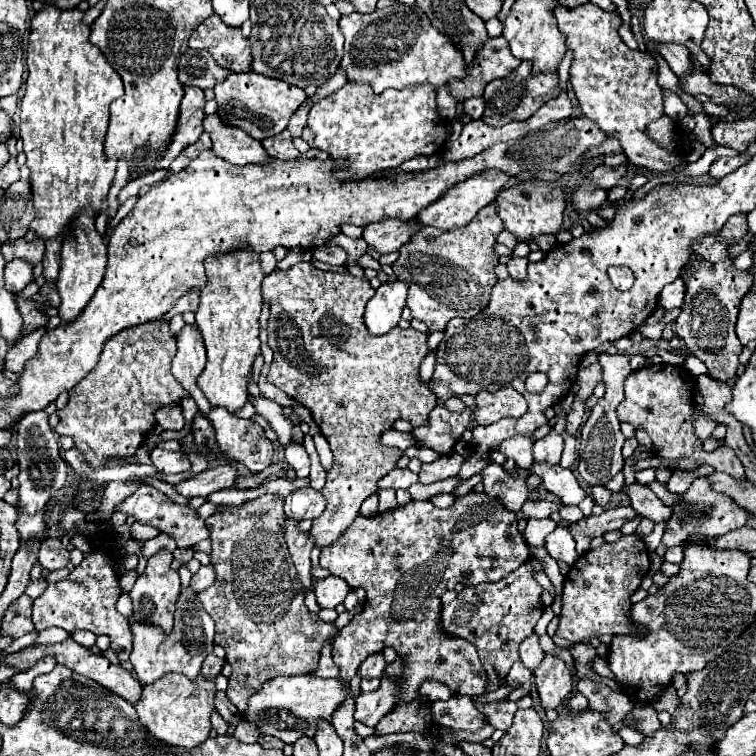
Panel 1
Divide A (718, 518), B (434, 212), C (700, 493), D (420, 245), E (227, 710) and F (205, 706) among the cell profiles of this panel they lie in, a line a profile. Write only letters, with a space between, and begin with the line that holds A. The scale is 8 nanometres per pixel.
A C
B
D
E
F

